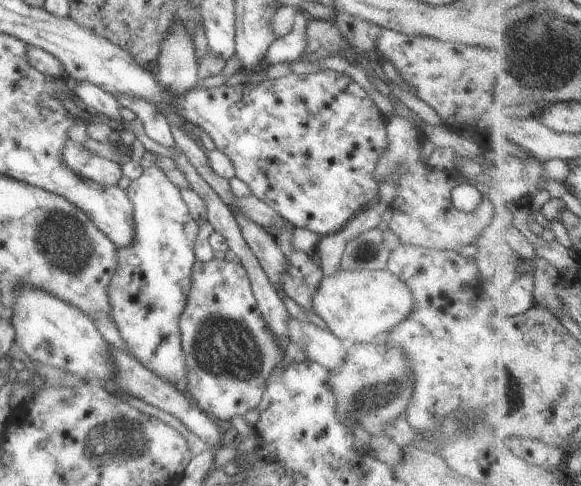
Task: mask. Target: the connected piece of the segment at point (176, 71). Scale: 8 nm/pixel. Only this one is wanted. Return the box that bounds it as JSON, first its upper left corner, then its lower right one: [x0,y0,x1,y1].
[155,21,197,97]

